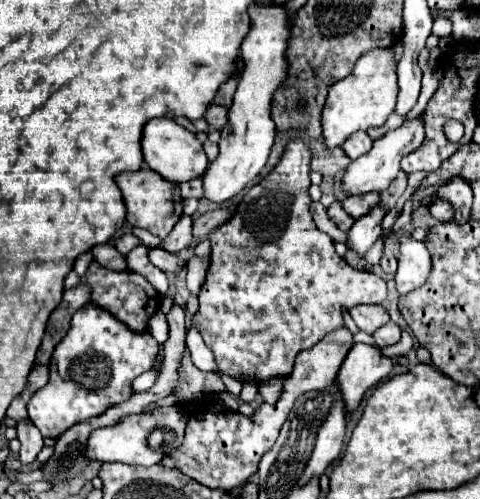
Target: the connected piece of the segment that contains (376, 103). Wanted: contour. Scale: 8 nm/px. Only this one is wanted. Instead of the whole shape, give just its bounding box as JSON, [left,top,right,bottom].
[322,48,398,148]

